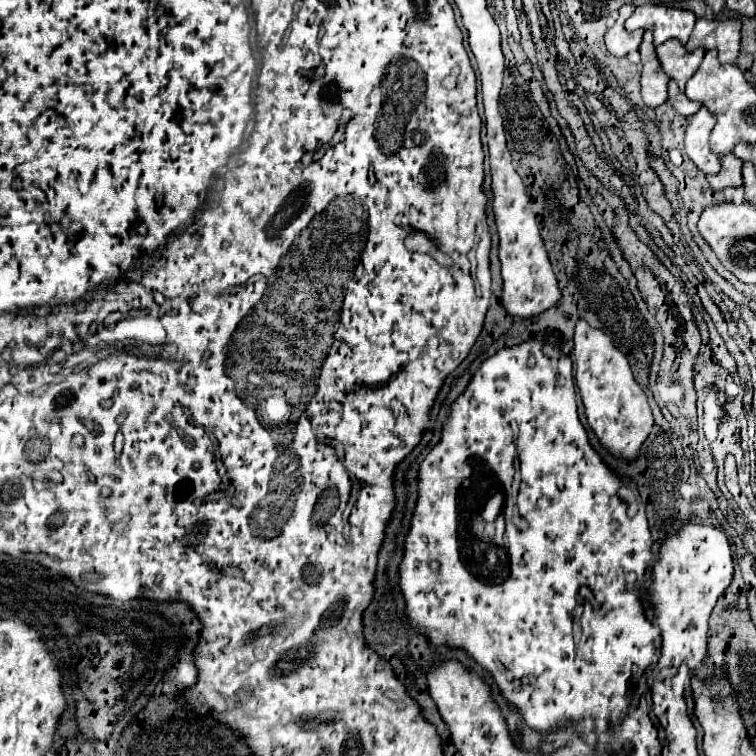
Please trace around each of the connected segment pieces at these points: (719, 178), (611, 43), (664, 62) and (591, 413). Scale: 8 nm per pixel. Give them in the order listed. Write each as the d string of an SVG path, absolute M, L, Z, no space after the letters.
M733 153L721 157L721 171L717 175L709 175L707 181L713 191L723 191L725 187L741 187L741 165L743 161L737 159Z
M625 3L625 5L619 9L619 19L617 19L615 25L605 33L605 47L607 47L607 51L609 51L613 57L625 57L627 53L639 49L643 31L637 29L637 31L633 31L633 33L629 33L629 31L623 27L625 19L633 13L633 9L635 9L635 7L633 7L631 3Z
M669 39L657 47L661 69L665 71L665 75L675 79L681 89L685 89L685 83L701 65L703 53L705 53L703 49L695 49L693 53L687 53L685 47L677 39Z
M579 321L575 327L573 369L591 429L613 455L633 461L653 427L653 415L643 389L633 379L627 357L613 345L605 331Z

